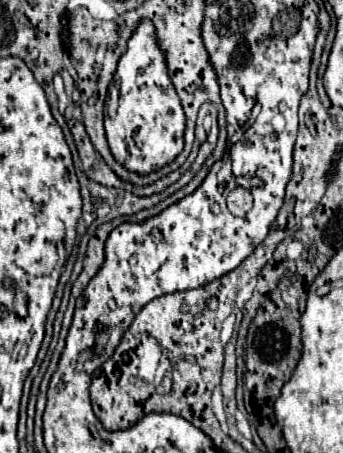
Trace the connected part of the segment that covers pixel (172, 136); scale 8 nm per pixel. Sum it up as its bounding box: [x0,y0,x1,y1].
[104,18,186,174]

